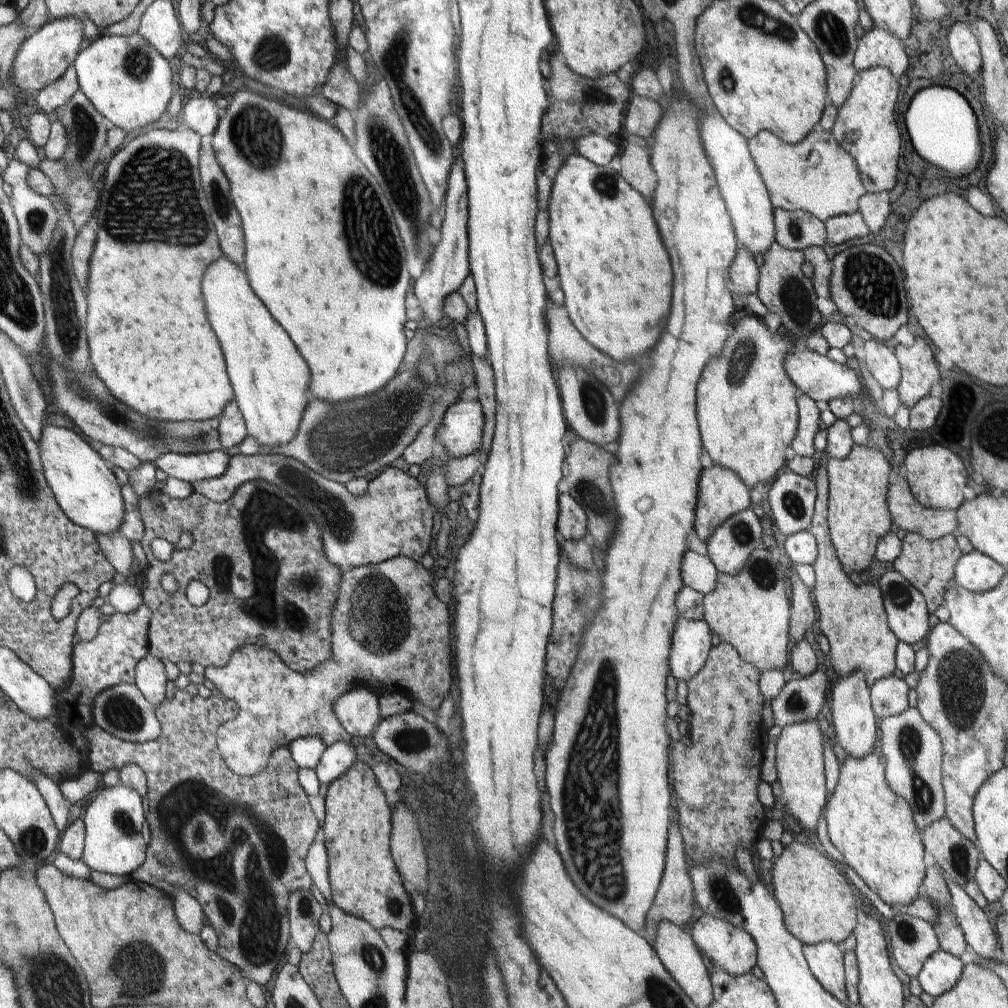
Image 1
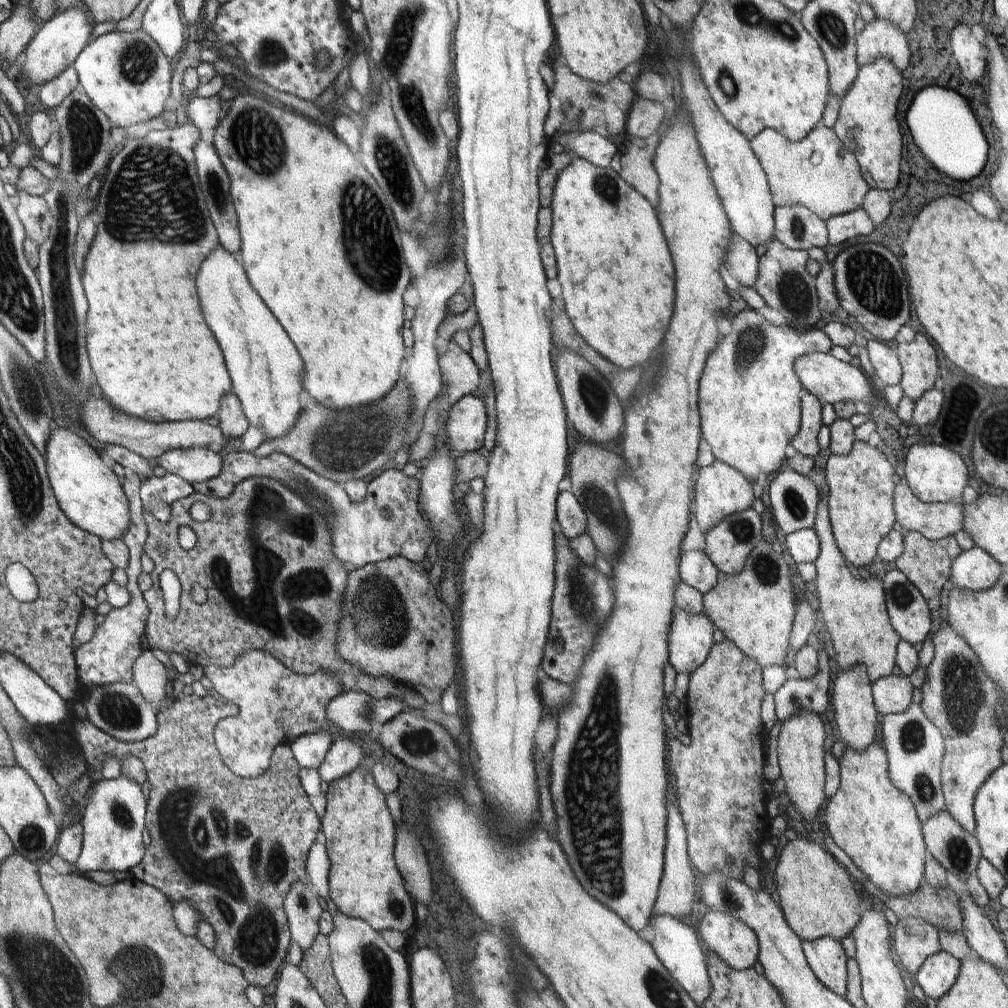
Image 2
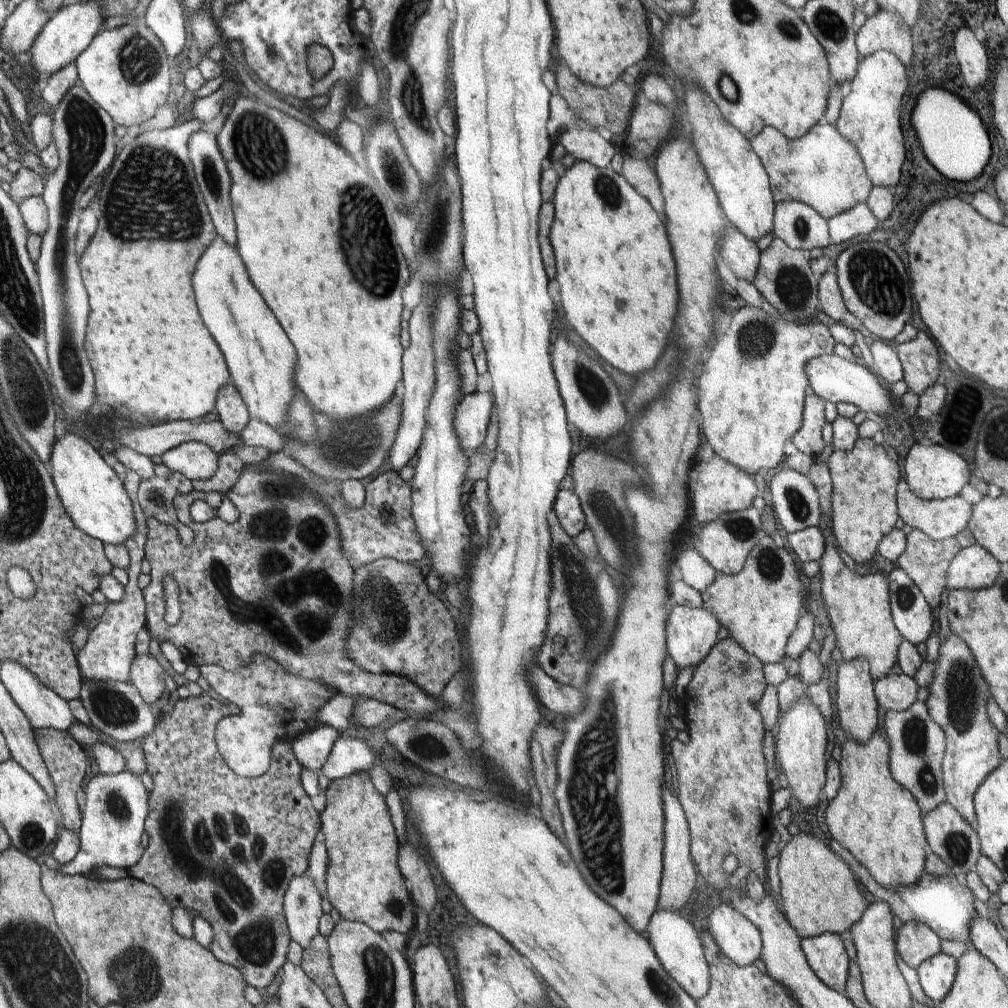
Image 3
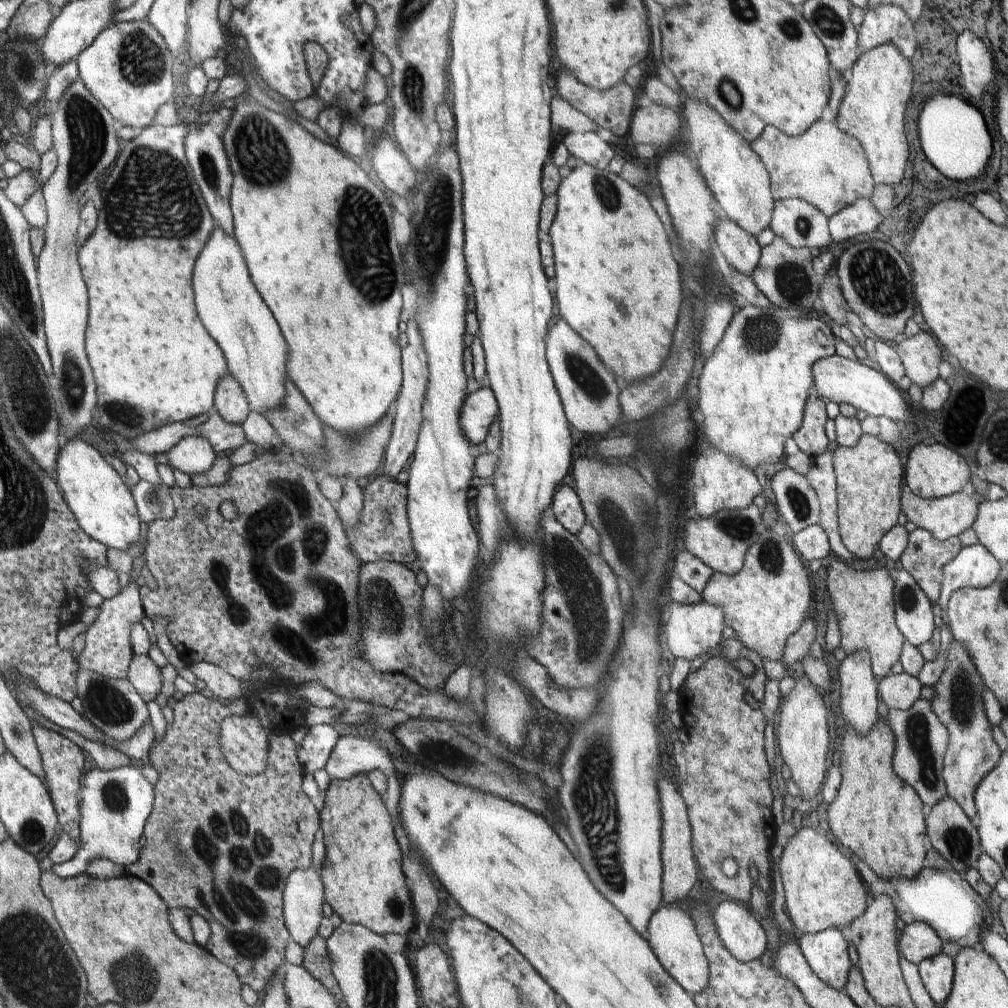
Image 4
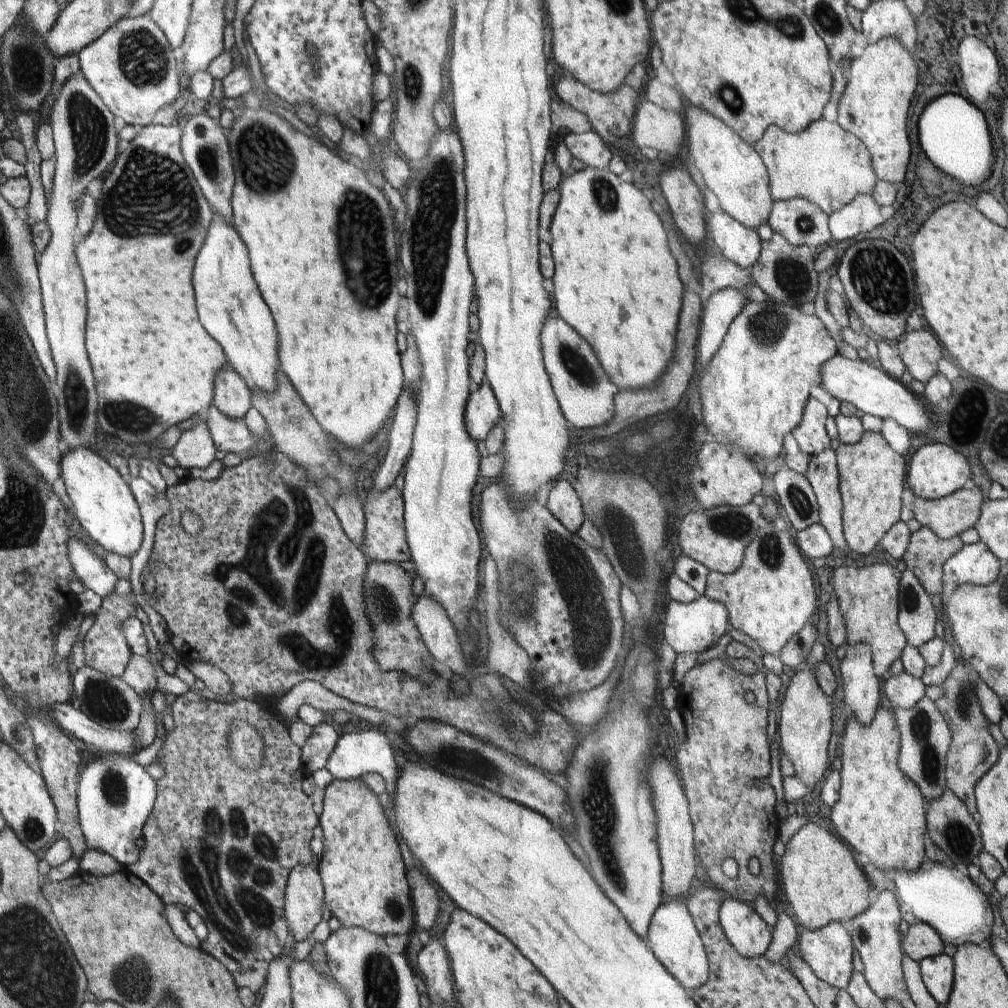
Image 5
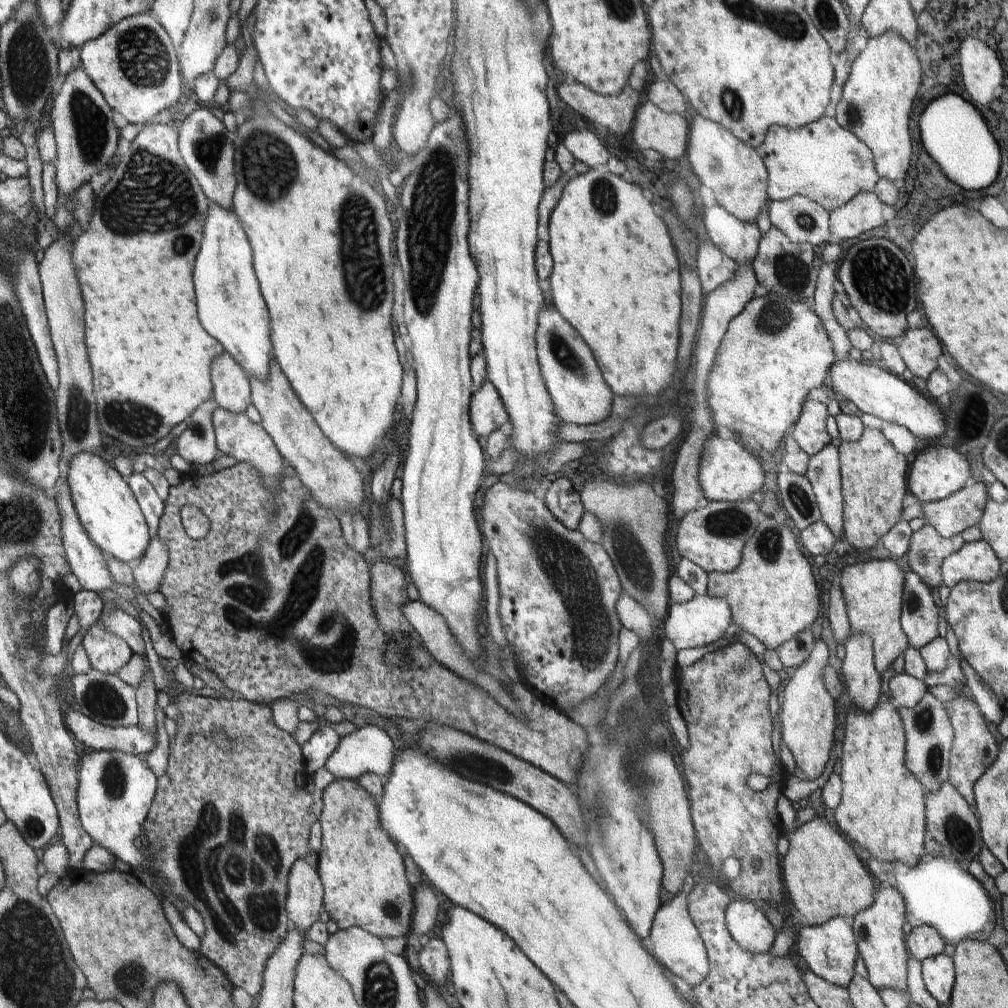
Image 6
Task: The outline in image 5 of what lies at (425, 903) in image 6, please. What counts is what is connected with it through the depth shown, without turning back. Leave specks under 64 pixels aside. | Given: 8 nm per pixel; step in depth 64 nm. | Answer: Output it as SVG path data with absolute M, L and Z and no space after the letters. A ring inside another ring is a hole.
M405 866L409 872L409 876L413 876L411 880L411 902L413 902L413 914L415 914L415 928L421 928L421 930L429 930L435 922L435 916L437 916L437 896L435 896L435 890L429 886L427 878L423 876L423 872L417 872L415 868L409 868Z

